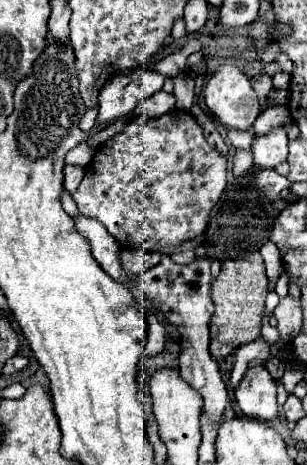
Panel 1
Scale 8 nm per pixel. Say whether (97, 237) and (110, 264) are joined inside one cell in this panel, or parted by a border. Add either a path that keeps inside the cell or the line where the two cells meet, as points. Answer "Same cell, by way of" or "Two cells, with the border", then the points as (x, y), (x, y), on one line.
Same cell, by way of (104, 257)

